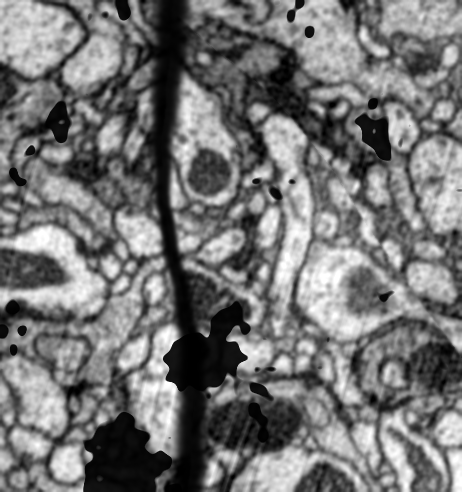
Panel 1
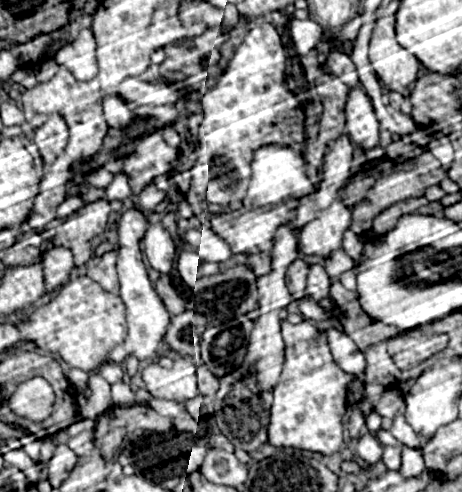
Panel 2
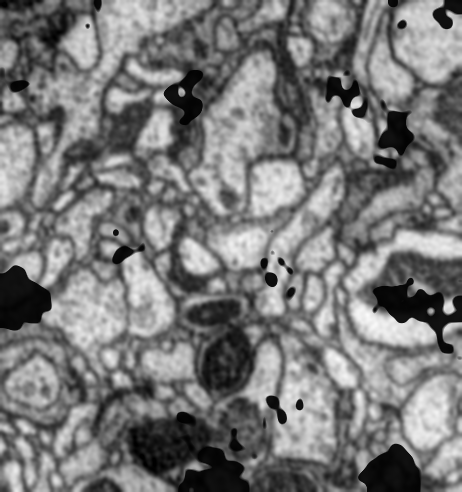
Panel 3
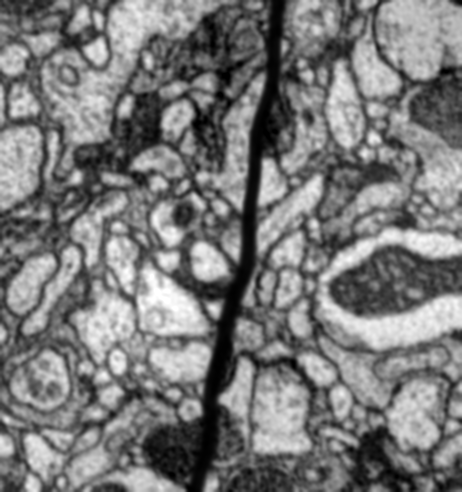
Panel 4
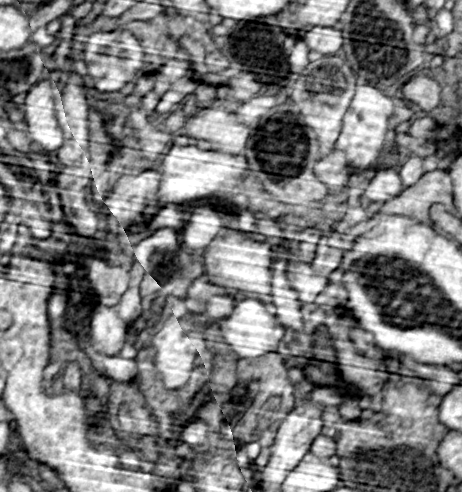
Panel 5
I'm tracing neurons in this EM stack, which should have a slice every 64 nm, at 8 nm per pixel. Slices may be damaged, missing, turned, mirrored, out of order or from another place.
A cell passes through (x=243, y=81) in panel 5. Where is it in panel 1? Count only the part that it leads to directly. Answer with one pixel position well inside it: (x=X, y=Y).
(x=230, y=391)

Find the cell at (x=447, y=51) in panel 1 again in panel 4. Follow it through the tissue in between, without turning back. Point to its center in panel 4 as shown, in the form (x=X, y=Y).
(x=11, y=60)

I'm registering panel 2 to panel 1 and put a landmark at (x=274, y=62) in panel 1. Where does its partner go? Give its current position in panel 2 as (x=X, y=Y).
(x=172, y=65)

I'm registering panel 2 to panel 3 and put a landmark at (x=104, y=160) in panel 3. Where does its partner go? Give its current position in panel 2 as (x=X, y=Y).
(x=102, y=175)

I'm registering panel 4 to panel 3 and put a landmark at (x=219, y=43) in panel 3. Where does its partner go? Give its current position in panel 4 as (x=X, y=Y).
(x=239, y=45)

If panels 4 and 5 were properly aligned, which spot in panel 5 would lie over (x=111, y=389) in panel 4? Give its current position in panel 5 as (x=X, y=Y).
(x=174, y=77)

